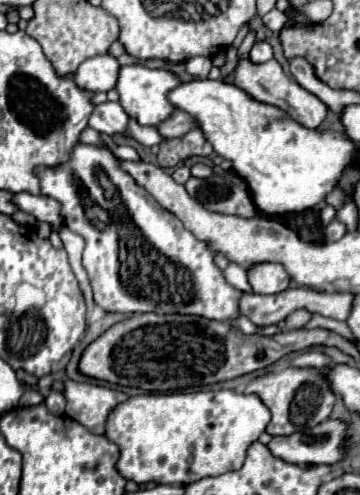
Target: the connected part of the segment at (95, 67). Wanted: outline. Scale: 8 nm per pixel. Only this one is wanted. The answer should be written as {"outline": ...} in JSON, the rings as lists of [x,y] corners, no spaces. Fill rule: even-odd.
{"outline":[[[101,54],[85,60],[75,72],[75,84],[91,92],[109,92],[117,86],[119,60],[111,54]]]}

